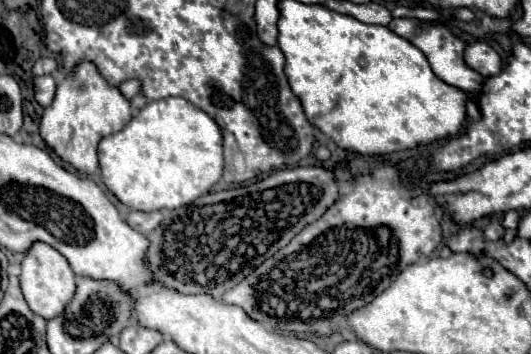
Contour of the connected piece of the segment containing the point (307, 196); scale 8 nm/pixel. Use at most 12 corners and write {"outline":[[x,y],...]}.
{"outline":[[323,166],[209,192],[147,234],[153,282],[219,300],[341,194]]}

